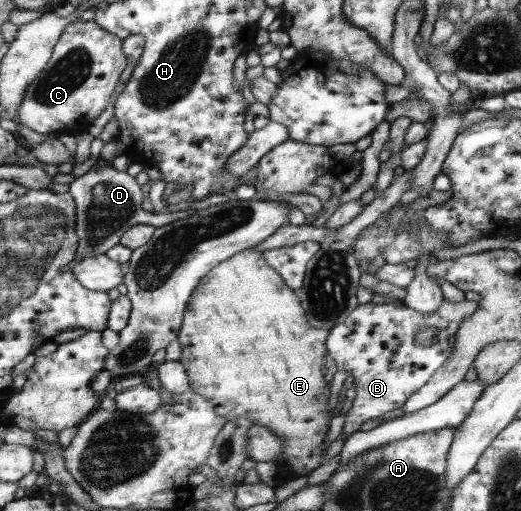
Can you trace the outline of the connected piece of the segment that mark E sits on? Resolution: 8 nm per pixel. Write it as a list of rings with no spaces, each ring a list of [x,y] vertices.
[[[250,249],[249,251],[236,253],[233,258],[216,265],[203,277],[201,283],[190,297],[189,310],[185,313],[182,327],[177,333],[177,338],[182,347],[178,360],[185,366],[188,373],[190,390],[210,399],[215,411],[218,411],[219,415],[227,419],[227,422],[239,417],[249,418],[253,424],[261,425],[271,430],[271,433],[277,434],[279,439],[283,440],[283,453],[280,453],[279,457],[273,461],[272,473],[274,480],[272,484],[275,489],[282,486],[287,479],[301,475],[307,476],[313,469],[316,470],[321,466],[323,455],[325,455],[323,443],[325,443],[327,429],[329,429],[329,403],[327,401],[329,401],[330,387],[327,386],[327,381],[323,379],[323,363],[325,363],[325,353],[328,353],[328,351],[325,349],[323,341],[327,341],[327,336],[330,333],[324,329],[315,329],[307,323],[306,311],[303,309],[296,292],[286,284],[278,270],[266,261],[261,250]]]

